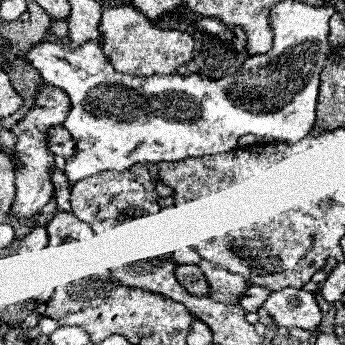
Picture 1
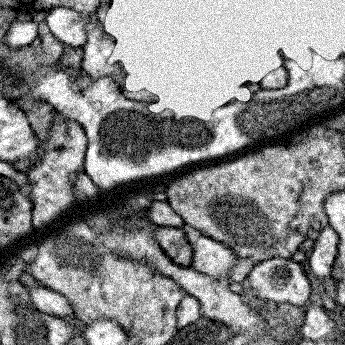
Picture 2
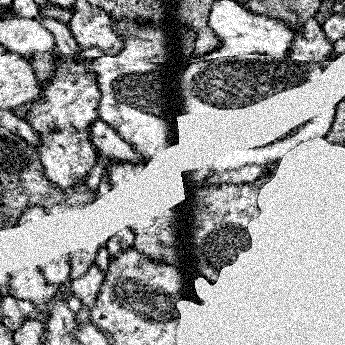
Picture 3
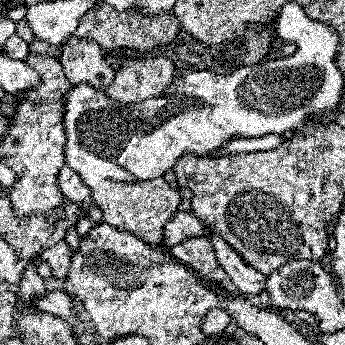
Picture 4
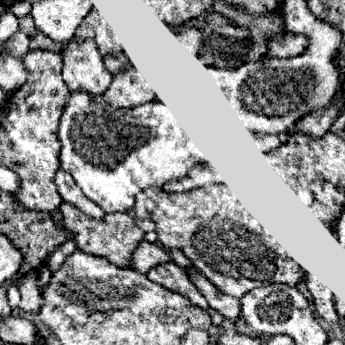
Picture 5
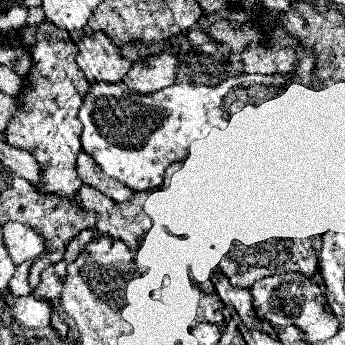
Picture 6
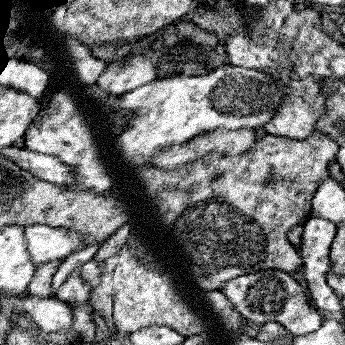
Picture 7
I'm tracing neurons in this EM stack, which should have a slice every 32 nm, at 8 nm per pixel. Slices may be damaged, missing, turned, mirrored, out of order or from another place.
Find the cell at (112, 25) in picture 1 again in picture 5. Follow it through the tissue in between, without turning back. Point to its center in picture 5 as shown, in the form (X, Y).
(136, 85)

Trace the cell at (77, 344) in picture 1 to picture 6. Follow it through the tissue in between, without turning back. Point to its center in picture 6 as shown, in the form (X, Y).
(34, 313)

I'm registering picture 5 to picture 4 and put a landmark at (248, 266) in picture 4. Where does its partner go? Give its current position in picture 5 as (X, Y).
(223, 290)

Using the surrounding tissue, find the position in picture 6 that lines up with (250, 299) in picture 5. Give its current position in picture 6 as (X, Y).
(262, 289)

